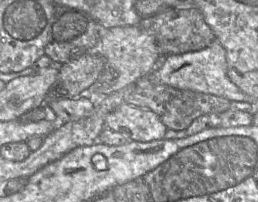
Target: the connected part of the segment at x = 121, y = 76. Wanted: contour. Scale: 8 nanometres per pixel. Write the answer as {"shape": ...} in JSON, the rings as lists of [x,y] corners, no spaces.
{"shape":[[[120,26],[104,29],[99,42],[99,53],[118,73],[116,82],[110,87],[102,87],[97,81],[89,87],[88,91],[100,92],[106,95],[122,90],[136,83],[149,74],[161,61],[161,54],[154,38],[139,28],[139,26]]]}

